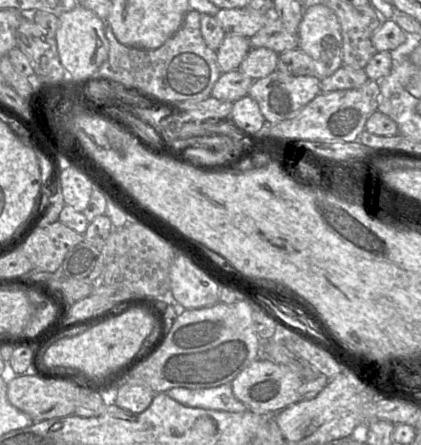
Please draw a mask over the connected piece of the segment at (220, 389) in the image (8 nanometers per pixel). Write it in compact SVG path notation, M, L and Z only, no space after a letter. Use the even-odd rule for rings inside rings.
M231 383L201 389L175 387L166 393L172 399L188 407L227 412L245 412L248 410L248 406L235 397Z

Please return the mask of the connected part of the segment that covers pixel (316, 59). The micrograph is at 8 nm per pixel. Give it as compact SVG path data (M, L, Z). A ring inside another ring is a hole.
M325 3L304 8L298 27L298 47L311 57L314 76L320 80L343 65L340 23Z

